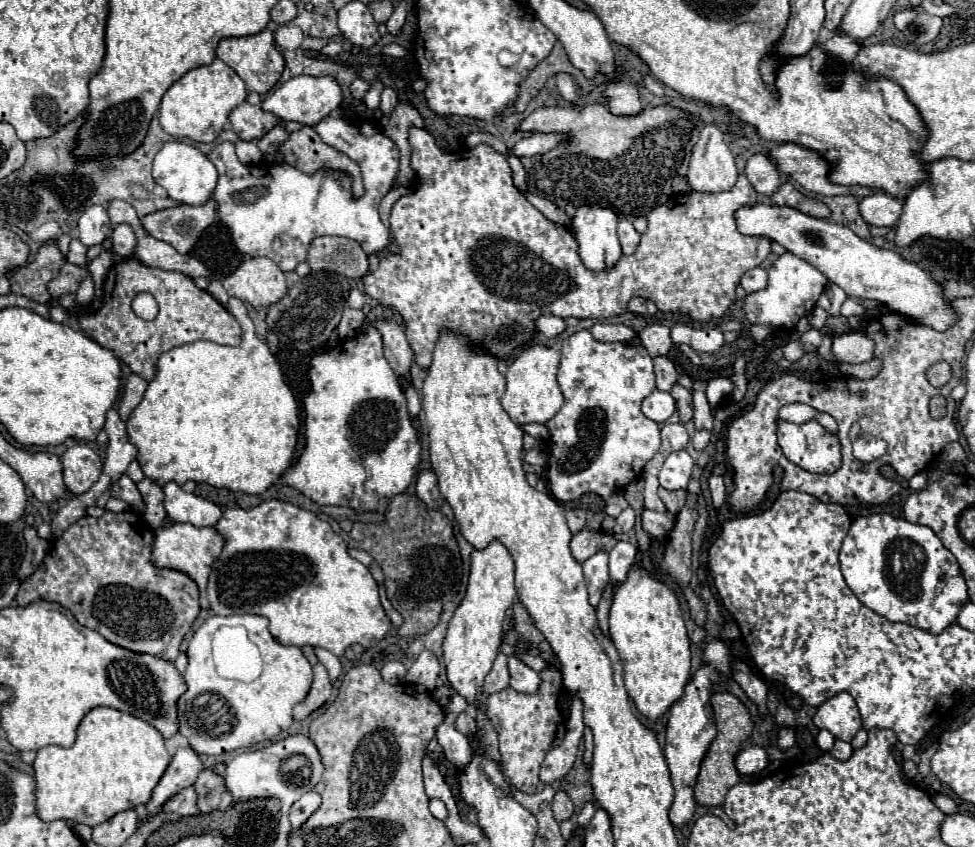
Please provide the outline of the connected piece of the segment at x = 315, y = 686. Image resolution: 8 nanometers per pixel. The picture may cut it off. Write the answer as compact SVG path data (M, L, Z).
M315 664L313 666L313 684L311 684L311 690L309 690L307 698L293 708L293 718L295 720L307 718L313 710L317 710L319 706L325 704L325 700L331 696L331 692L333 692L333 686L331 686L331 680L327 676L325 666Z

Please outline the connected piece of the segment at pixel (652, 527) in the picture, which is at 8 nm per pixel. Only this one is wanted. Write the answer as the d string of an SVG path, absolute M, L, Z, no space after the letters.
M643 510L643 530L653 536L653 538L667 538L669 532L675 526L675 516L669 512L653 512L653 510Z

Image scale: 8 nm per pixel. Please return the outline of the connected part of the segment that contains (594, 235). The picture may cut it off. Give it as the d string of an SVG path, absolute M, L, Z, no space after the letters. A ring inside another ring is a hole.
M579 206L571 232L579 242L579 256L589 270L611 268L621 258L617 214L601 206Z

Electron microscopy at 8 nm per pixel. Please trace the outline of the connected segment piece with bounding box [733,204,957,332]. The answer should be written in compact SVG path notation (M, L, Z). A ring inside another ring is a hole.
M753 204L735 210L737 230L747 236L765 236L773 242L785 246L785 250L797 254L821 270L829 282L841 286L851 298L869 298L885 304L891 312L903 318L931 326L945 332L953 322L957 322L957 312L943 298L943 286L937 284L929 272L921 270L915 262L901 258L893 250L879 248L845 226L833 224L829 220L819 220L807 216L789 206Z

